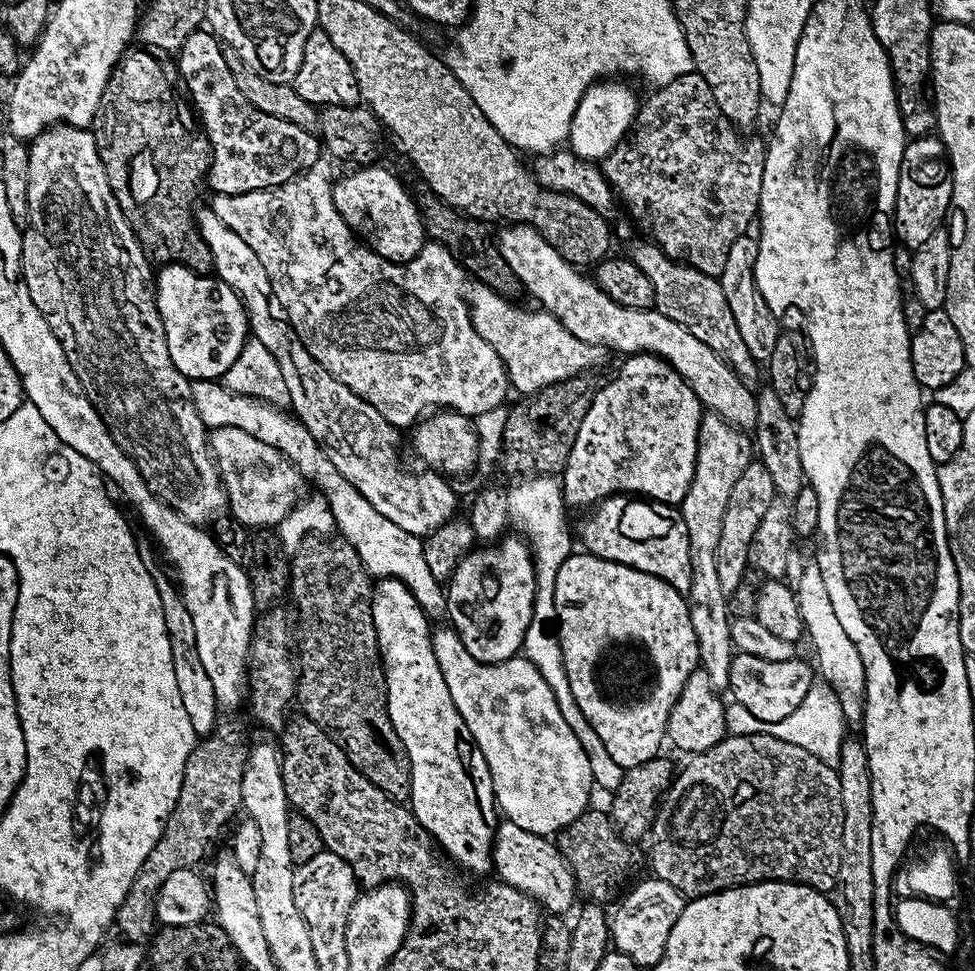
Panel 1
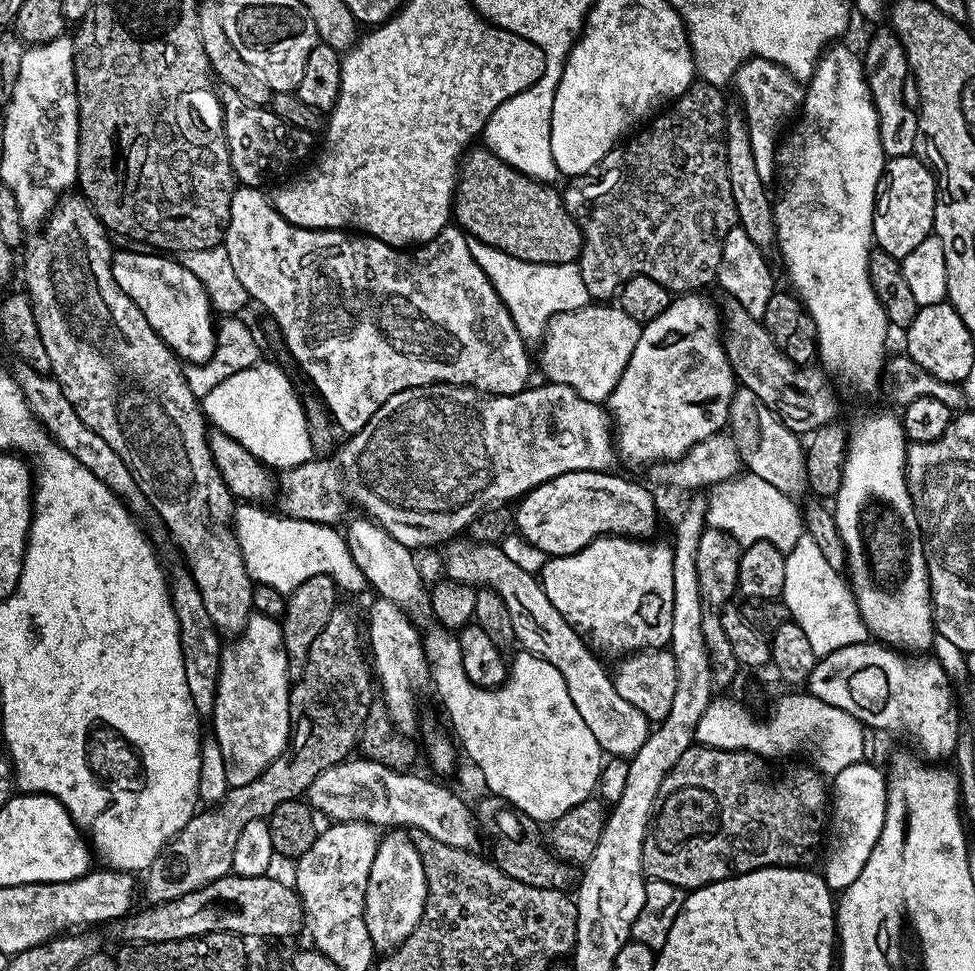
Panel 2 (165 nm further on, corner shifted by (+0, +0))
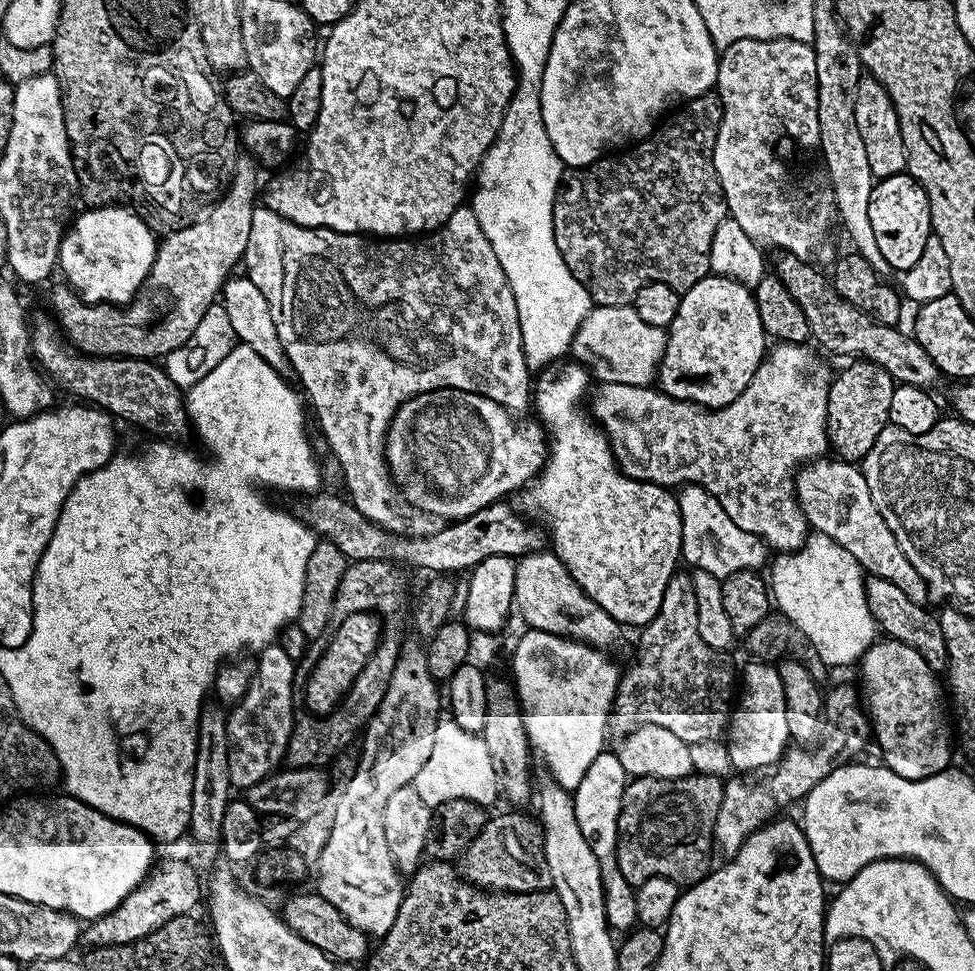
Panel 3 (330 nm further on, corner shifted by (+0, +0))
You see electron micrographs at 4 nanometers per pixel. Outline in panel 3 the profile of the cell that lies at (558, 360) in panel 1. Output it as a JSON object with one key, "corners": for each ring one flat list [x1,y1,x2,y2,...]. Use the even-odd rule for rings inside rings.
{"corners":[[631,306,593,307,572,338,571,355,605,384,648,386,657,379,660,359,664,356,665,329,642,322]]}

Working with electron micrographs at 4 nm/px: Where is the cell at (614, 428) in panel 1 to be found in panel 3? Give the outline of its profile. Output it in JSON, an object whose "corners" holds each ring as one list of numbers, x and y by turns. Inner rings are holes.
{"corners":[[706,275,694,286,690,286,680,297,678,314,674,318,674,322,666,330,664,356,660,359,658,369,658,387,661,392,665,392,667,396,672,396,676,400,688,400,690,403,698,404,702,408,721,408,732,402,736,396,740,396,742,390,746,390,746,386,750,386,750,378,758,370,758,366,764,361,766,355,764,340,766,341,766,333,762,326,762,318,758,318,758,306,756,305,753,289,749,285,739,284,737,280,731,280,725,276]]}

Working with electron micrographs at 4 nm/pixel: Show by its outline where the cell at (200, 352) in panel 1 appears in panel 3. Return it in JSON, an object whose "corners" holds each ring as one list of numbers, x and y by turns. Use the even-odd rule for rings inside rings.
{"corners":[[96,206,84,210,65,231,60,241,59,271,76,277,71,287,81,294,87,292,124,292,131,284,143,285,148,279,152,259,156,256,157,237,144,223,143,215,120,206]]}

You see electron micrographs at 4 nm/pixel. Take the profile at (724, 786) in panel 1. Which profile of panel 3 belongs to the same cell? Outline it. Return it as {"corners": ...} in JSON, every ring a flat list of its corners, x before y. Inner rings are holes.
{"corners":[[692,776,692,788,684,792,684,783,679,780,662,780,636,778,624,790,622,810,618,814,618,834,616,835,616,857,618,870,633,886,646,882,649,876,661,876,673,880,681,886,691,886,703,880,713,871,712,854,714,844,704,844,704,836,697,831,697,824,701,822,700,812,696,803,696,779]]}

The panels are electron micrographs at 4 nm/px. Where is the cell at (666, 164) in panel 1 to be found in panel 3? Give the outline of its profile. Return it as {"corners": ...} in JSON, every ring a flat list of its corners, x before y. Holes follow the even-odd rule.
{"corners":[[715,94,693,96,679,107,649,140,633,143,624,150,629,152,608,154,584,168,569,171,556,187,552,203,554,242,570,274,586,286,586,294,590,294,593,305,622,308,631,305,636,291,651,280,687,290,709,275,710,242,716,227,728,216,712,161,720,125,720,98]]}

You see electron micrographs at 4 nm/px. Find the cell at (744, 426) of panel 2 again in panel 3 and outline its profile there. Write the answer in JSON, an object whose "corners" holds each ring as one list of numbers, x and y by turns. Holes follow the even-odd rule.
{"corners":[[821,458,813,461,810,466,812,470,803,471,801,480,796,483,799,508,809,527,838,542,838,546,845,548,860,563,861,569,869,573,872,571,884,582,898,586,911,600,927,601,929,589,918,570,914,570,912,563,900,553,894,534,886,526,884,513,874,506,874,498,870,498,870,486,866,486,863,471,843,458,827,460]]}

